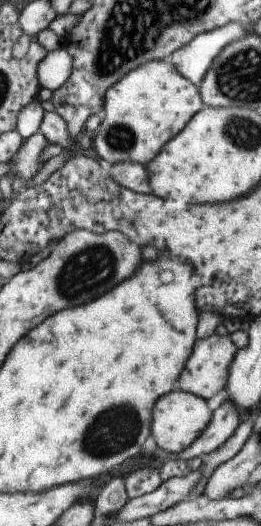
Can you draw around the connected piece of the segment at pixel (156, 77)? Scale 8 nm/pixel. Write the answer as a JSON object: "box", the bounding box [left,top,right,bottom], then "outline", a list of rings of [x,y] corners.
{"box":[93,59,202,165],"outline":[[[168,59],[146,61],[106,89],[103,117],[93,135],[93,155],[109,164],[132,161],[145,165],[169,138],[184,128],[202,104],[195,84],[180,76]]]}

